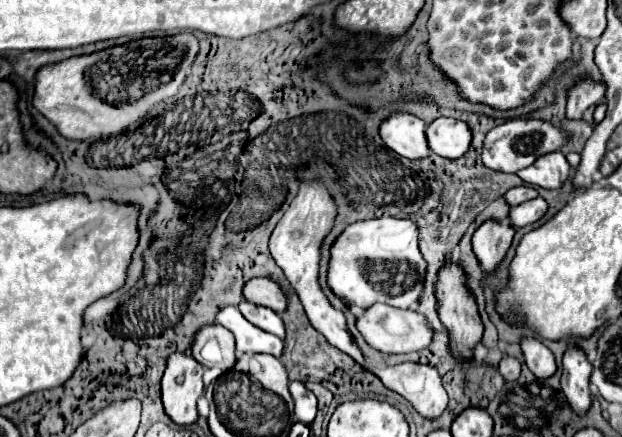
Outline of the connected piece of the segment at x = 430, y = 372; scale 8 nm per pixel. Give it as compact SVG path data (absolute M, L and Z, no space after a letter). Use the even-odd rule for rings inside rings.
M402 363L396 367L388 367L384 371L372 371L380 381L384 381L384 387L402 395L424 419L436 419L444 413L448 405L448 395L442 387L440 375L436 375L436 369L430 365L418 365L418 363Z

